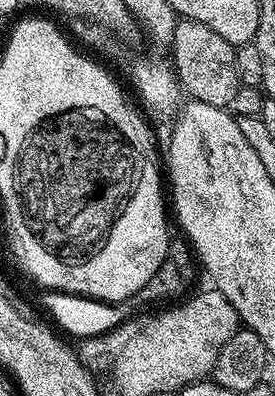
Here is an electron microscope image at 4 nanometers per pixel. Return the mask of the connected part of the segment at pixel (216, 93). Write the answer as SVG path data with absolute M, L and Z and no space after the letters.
M180 19L173 31L169 52L171 52L172 59L175 60L173 70L182 92L190 100L209 103L209 107L221 107L222 109L230 107L234 96L237 95L237 91L240 89L240 83L237 79L237 67L235 66L235 51L236 46L225 43L225 39L221 39L221 35L217 35L217 31L205 27L205 23Z

